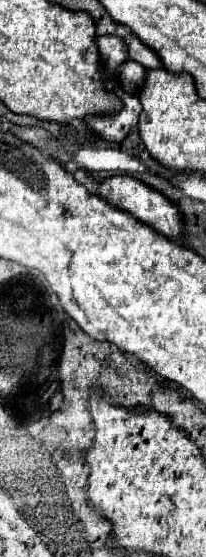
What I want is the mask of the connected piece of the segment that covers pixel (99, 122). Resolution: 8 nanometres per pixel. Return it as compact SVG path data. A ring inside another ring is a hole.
M121 87L113 89L119 99L123 101L123 109L117 115L101 115L101 117L89 117L87 125L103 139L107 141L121 141L125 139L125 135L129 133L129 129L133 125L137 125L139 121L139 113L141 113L141 103L135 95L125 93Z

